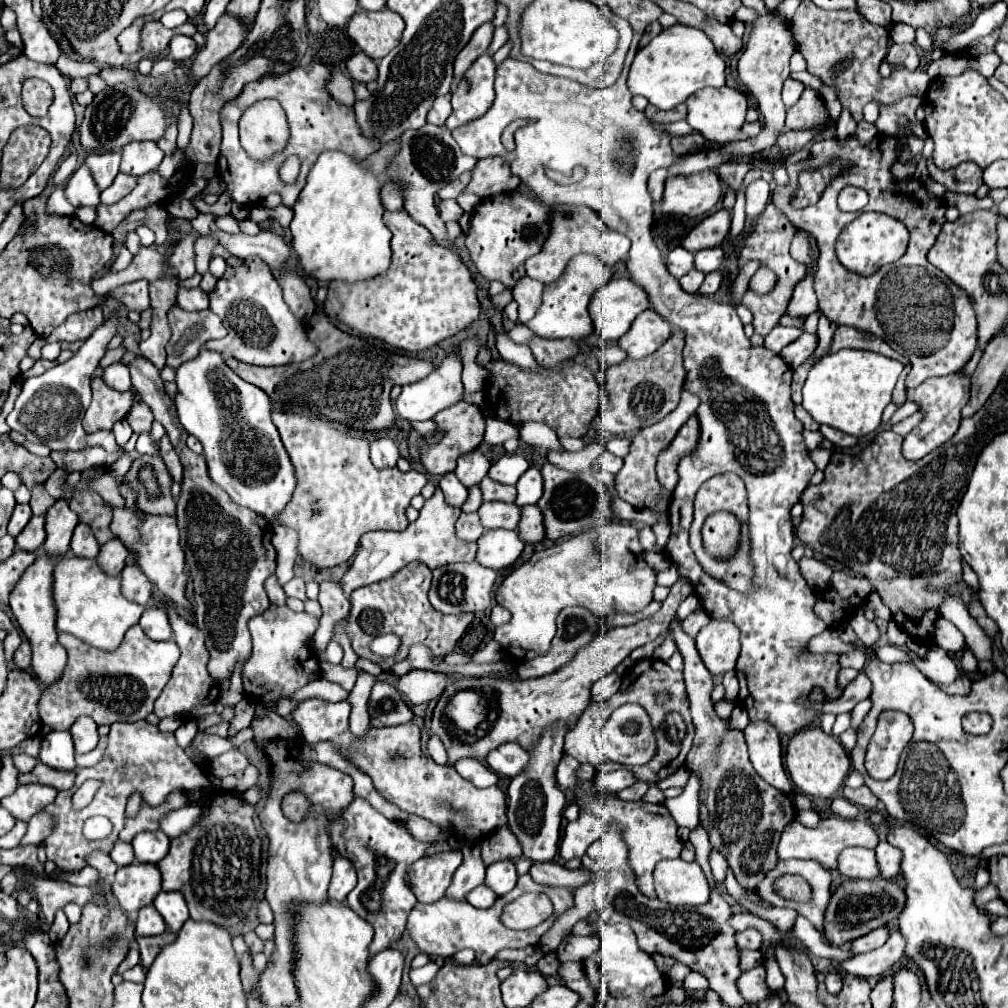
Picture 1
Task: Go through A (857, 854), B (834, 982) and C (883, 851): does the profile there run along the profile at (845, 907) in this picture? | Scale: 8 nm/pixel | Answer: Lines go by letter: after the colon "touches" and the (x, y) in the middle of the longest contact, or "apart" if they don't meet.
A: touches (862, 879)
B: apart
C: touches (886, 878)

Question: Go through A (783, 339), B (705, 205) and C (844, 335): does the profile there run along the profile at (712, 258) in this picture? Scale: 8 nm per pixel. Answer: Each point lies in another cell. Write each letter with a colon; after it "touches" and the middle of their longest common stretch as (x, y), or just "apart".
A: apart
B: apart
C: apart

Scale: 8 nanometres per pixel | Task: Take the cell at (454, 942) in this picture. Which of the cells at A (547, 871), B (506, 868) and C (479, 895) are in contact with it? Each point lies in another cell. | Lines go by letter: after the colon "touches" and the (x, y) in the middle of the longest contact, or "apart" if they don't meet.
A: touches (548, 884)
B: touches (511, 889)
C: touches (481, 908)

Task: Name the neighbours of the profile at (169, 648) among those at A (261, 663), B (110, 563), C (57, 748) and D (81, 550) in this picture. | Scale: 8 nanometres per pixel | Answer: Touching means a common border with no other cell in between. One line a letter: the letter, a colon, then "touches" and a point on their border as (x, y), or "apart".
A: apart
B: apart
C: touches (60, 730)
D: apart

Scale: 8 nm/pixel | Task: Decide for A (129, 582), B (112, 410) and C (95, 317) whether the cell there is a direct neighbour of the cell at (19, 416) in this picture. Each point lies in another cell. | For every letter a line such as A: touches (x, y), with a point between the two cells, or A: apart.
A: apart
B: touches (90, 388)
C: touches (95, 329)

